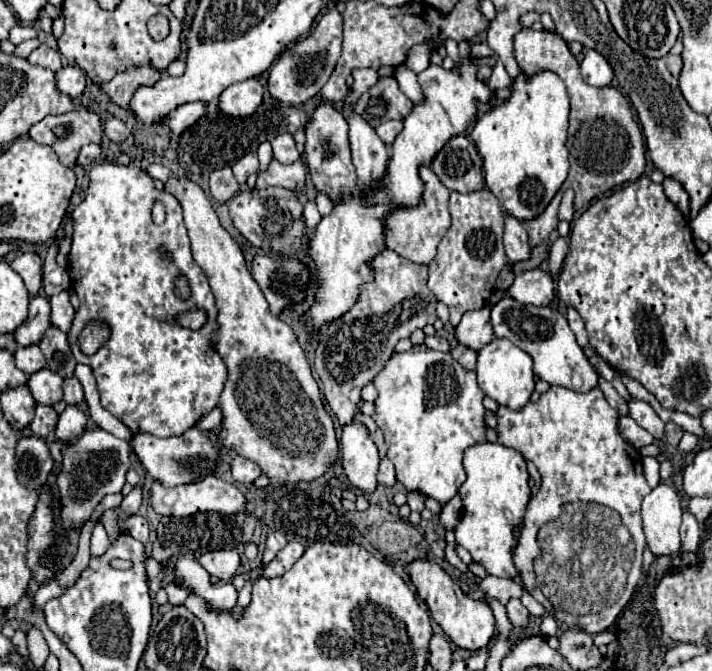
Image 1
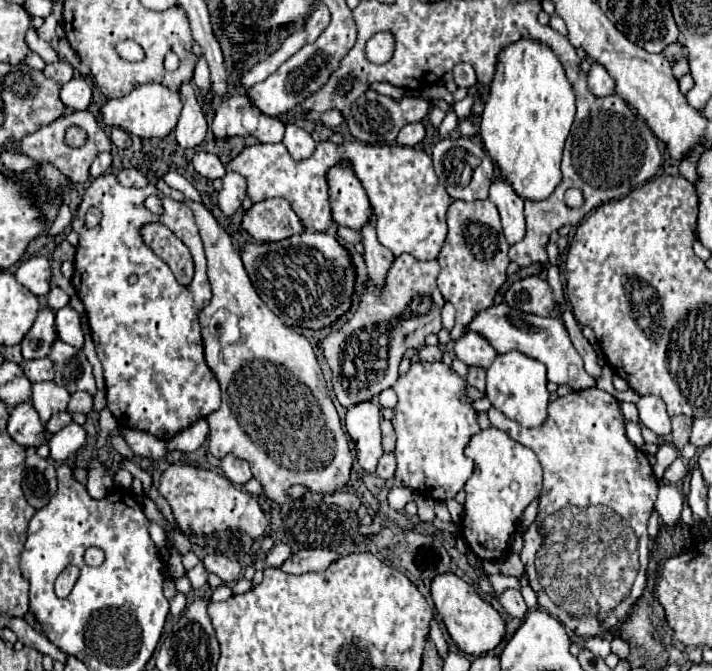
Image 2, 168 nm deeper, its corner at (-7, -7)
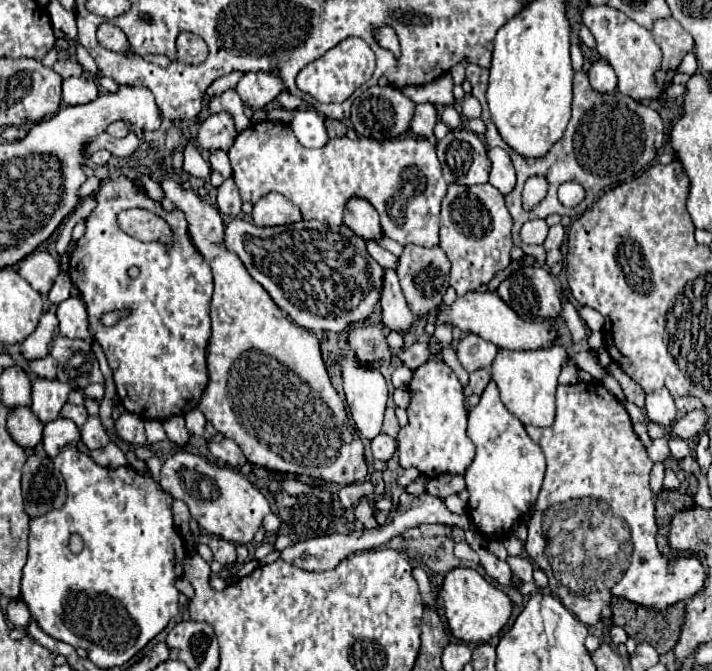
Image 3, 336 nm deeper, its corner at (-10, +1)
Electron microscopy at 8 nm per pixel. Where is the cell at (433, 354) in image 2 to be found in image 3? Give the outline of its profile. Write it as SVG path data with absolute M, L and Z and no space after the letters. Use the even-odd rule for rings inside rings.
M415 342L415 344L411 344L409 348L401 348L399 352L397 352L397 360L399 360L399 364L403 364L403 366L407 366L409 370L415 370L415 368L419 368L421 364L425 364L427 360L429 360L429 346L427 344L423 344L423 342Z

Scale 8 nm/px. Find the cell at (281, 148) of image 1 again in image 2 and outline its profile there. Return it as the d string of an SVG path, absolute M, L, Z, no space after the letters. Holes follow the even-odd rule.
M288 126L286 134L284 134L284 146L288 148L288 152L294 160L306 160L308 156L312 156L312 152L316 148L316 142L302 128Z

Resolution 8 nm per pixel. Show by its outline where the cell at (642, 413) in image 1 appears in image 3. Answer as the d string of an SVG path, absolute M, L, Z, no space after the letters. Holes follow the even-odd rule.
M667 388L655 390L645 398L645 414L649 416L651 422L657 422L661 426L671 426L673 420L677 418L677 408L671 392Z

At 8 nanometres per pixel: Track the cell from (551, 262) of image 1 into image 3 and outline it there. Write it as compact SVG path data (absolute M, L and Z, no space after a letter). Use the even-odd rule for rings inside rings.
M529 220L521 228L521 238L527 244L543 244L547 238L547 230L549 226L545 224L545 220Z

